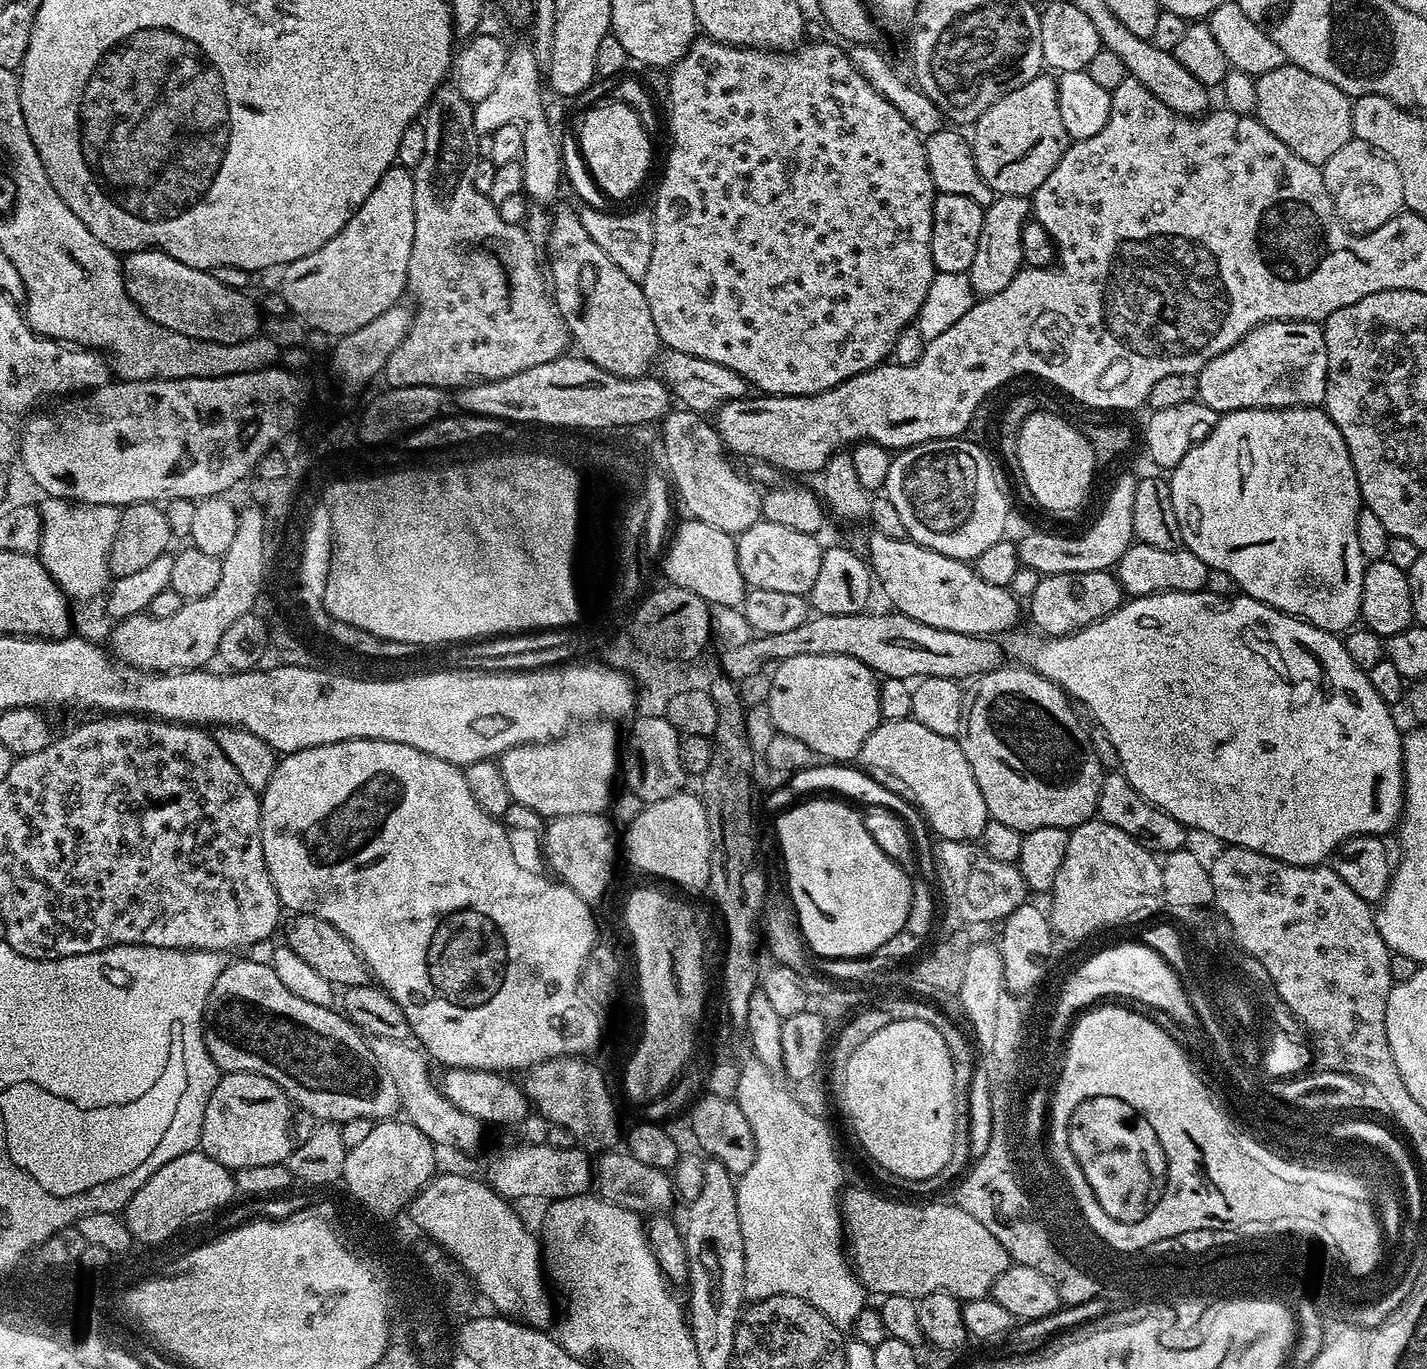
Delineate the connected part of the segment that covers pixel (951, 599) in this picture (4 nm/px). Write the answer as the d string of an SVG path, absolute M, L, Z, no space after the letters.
M873 531L868 540L866 559L872 569L873 577L878 581L878 588L888 595L889 605L903 616L914 618L926 626L934 626L938 630L950 630L954 634L970 634L971 636L995 637L996 632L1007 634L1017 627L1022 616L1022 604L1012 593L1011 587L994 586L994 582L986 582L976 573L969 561L950 558L946 554L938 554L921 544L907 538L886 538L886 534Z

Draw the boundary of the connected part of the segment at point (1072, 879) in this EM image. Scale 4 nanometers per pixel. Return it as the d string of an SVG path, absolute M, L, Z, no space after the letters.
M1099 818L1087 820L1077 828L1071 829L1066 842L1066 858L1062 858L1062 867L1050 893L1052 908L1050 919L1053 929L1068 940L1080 940L1099 928L1108 928L1111 924L1120 924L1139 912L1152 912L1155 908L1165 907L1162 890L1161 861L1144 848L1130 834L1122 834L1118 826L1110 826Z

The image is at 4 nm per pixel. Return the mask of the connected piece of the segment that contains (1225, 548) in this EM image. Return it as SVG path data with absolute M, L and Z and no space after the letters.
M1323 407L1315 408L1247 408L1234 410L1221 415L1219 422L1210 430L1210 434L1202 442L1198 442L1171 469L1170 498L1174 498L1174 514L1178 514L1178 526L1183 547L1188 548L1208 568L1226 570L1230 578L1234 578L1237 589L1243 595L1254 598L1274 610L1296 616L1316 628L1321 628L1333 634L1344 634L1360 620L1360 603L1362 602L1362 578L1366 561L1362 550L1358 550L1358 530L1356 519L1362 507L1358 478L1354 474L1354 466L1350 462L1350 454L1346 450L1346 442L1334 426Z

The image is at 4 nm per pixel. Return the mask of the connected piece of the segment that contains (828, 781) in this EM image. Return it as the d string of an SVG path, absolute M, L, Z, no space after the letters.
M824 762L819 766L807 768L804 772L795 773L795 775L789 779L792 781L790 781L785 788L773 787L771 791L767 793L767 795L769 794L768 804L772 808L776 808L775 810L784 810L793 802L799 801L801 798L807 797L809 794L823 793L820 791L825 788L825 790L828 791L825 793L839 794L841 797L847 798L852 802L861 800L864 804L877 804L880 808L889 808L889 810L892 811L906 827L908 827L908 832L912 835L912 844L916 847L917 858L920 859L921 874L924 875L926 879L935 881L937 875L934 833L932 829L928 827L928 821L924 819L920 809L916 807L911 799L905 798L898 793L892 793L890 790L883 788L883 786L880 785L867 771L859 772L858 769L852 767L856 766L849 766L844 762Z

